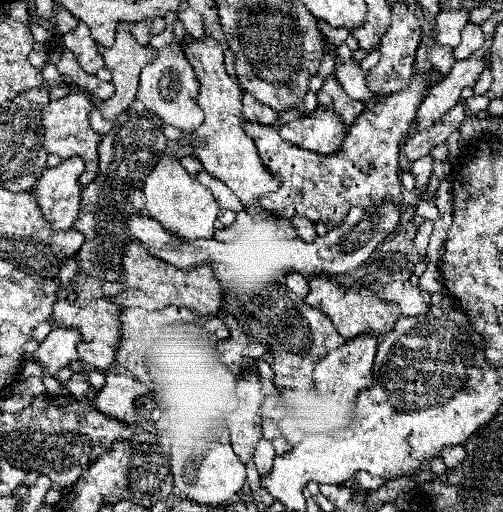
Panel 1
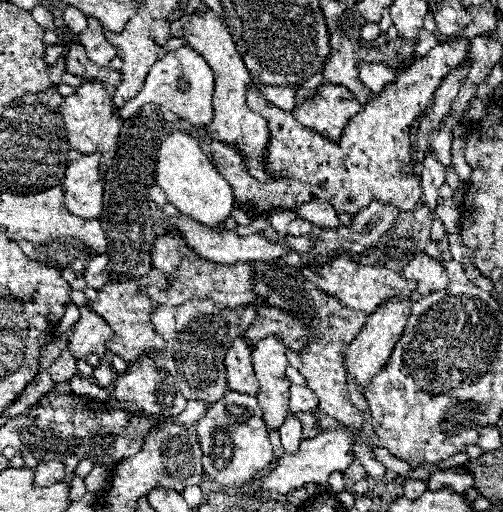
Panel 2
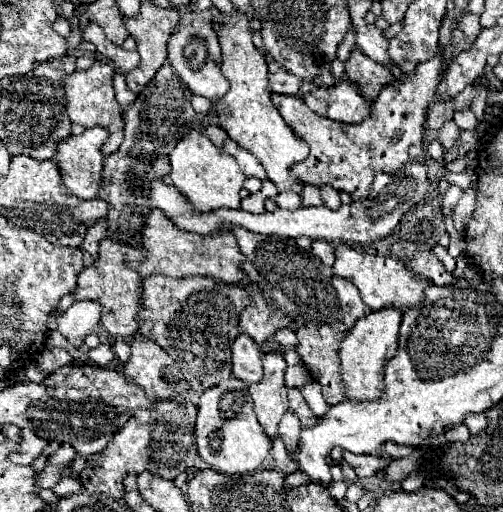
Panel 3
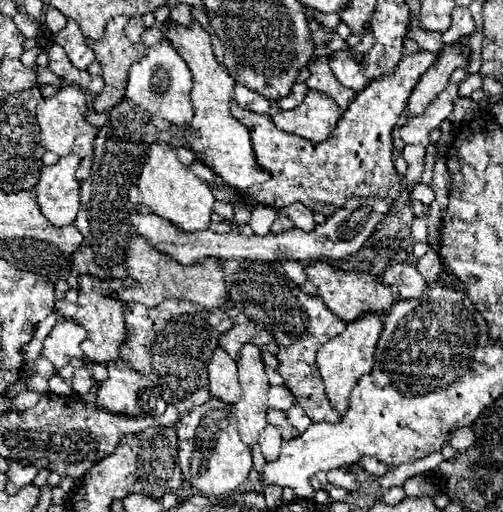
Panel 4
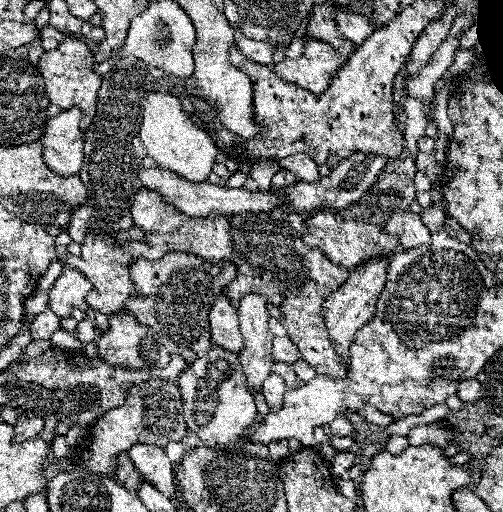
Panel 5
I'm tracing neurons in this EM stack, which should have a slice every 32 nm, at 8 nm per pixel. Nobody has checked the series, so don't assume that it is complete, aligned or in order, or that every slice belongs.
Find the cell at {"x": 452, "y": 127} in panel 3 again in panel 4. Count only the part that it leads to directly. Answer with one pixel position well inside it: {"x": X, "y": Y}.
{"x": 414, "y": 156}

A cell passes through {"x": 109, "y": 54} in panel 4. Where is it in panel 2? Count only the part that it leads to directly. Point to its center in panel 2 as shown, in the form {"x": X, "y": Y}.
{"x": 135, "y": 46}

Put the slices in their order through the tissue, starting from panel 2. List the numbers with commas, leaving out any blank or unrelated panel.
2, 5, 4, 1, 3

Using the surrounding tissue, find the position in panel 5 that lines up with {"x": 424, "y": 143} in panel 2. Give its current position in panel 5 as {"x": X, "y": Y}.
{"x": 406, "y": 96}

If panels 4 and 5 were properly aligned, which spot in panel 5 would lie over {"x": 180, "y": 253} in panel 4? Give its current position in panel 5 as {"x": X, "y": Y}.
{"x": 183, "y": 205}

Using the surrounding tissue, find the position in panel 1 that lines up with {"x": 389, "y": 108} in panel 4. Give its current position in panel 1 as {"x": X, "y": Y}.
{"x": 396, "y": 123}

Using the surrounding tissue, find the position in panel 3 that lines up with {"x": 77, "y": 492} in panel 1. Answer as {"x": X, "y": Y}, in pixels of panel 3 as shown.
{"x": 103, "y": 460}

